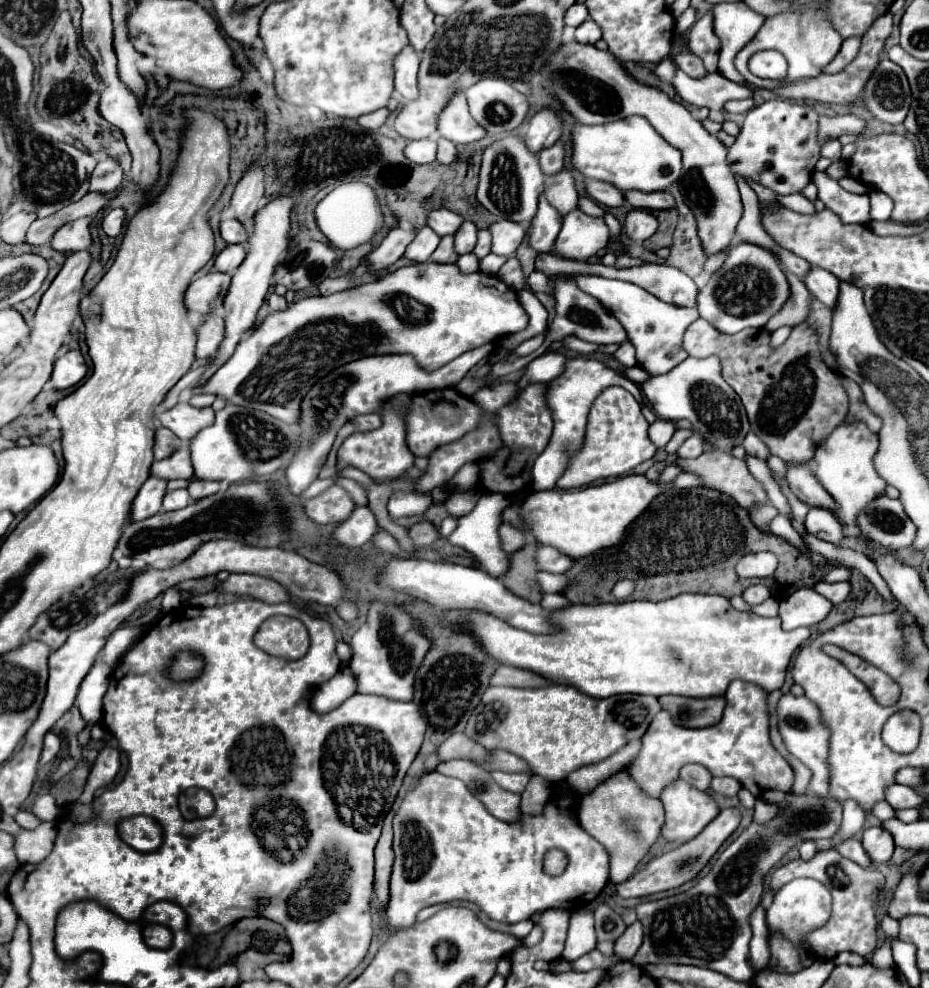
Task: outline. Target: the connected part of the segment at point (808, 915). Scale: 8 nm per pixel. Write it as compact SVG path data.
M794 879L794 881L790 881L788 885L784 885L774 895L772 907L766 911L768 925L774 927L774 931L782 931L798 947L798 951L802 953L804 967L812 965L812 959L806 953L808 947L804 943L804 935L808 931L812 931L814 927L822 927L828 921L828 917L830 917L830 905L832 905L830 891L826 887L822 887L822 883L818 883L814 879Z

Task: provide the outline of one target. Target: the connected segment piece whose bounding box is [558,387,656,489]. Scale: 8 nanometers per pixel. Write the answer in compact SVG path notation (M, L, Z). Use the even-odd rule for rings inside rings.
M608 387L594 401L588 415L588 431L584 449L572 459L566 473L558 479L558 489L576 489L582 485L590 485L598 479L620 477L632 471L636 465L652 459L656 453L654 443L648 439L648 421L644 419L638 401L622 387ZM590 429L592 429L592 447L590 445Z

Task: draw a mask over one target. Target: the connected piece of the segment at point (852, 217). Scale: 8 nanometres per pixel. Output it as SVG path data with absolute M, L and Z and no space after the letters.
M814 171L812 175L816 187L818 187L818 199L826 203L828 209L832 209L842 223L860 223L868 225L870 219L870 199L868 195L854 195L840 187L836 179L832 179L826 171Z

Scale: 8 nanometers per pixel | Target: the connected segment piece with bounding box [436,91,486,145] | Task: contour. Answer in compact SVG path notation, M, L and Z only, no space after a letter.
M456 91L454 95L450 95L448 103L444 105L444 109L438 115L436 127L438 127L440 137L444 137L456 145L474 143L486 135L486 131L482 131L482 127L478 127L478 123L474 123L474 119L470 119L470 113L466 107L466 97L462 91Z

